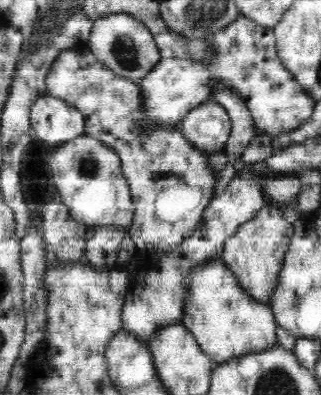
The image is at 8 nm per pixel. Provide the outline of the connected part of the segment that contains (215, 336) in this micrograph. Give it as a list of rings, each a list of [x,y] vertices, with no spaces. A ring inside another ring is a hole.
[[[222,259],[207,263],[194,273],[181,323],[191,331],[200,348],[215,364],[261,352],[277,344],[275,328],[278,324],[272,310],[241,288],[235,274]]]

